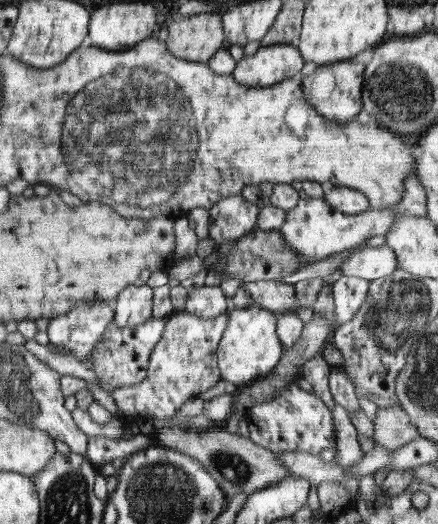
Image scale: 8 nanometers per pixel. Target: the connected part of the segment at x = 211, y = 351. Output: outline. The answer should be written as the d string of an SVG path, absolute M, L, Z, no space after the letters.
M186 311L171 316L165 323L160 341L153 347L144 381L138 385L116 388L110 394L122 415L119 419L128 426L129 422L145 421L154 417L163 424L180 411L186 401L208 391L221 380L217 362L217 347L228 321L227 311L214 319L202 319Z

